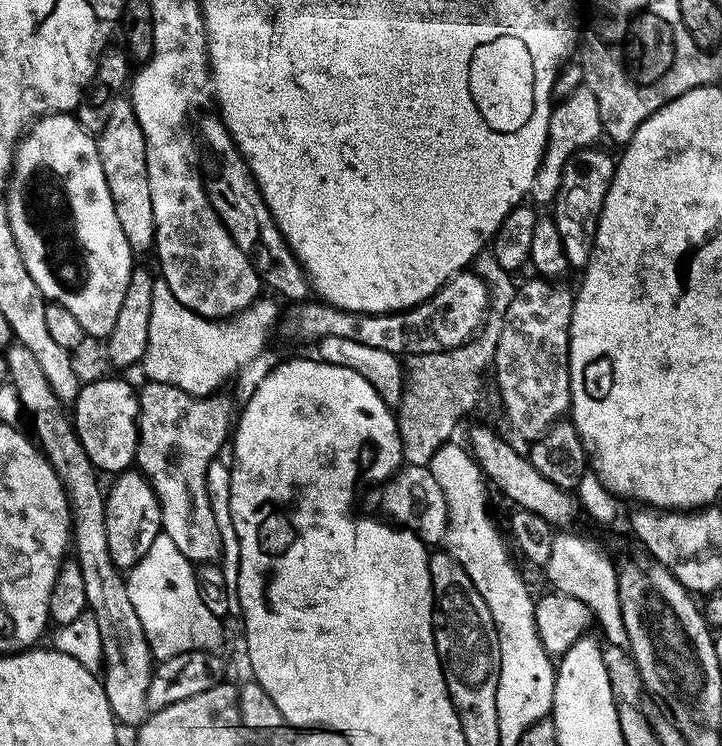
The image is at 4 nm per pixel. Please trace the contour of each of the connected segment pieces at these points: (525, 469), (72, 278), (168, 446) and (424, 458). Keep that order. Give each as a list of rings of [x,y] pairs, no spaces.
[[[486,428],[473,430],[470,451],[479,464],[480,471],[491,483],[493,480],[504,491],[506,499],[513,500],[513,505],[517,509],[532,511],[560,530],[567,529],[571,525],[568,523],[575,518],[576,510],[578,511],[577,497],[569,489],[554,486],[550,478],[542,478],[542,474],[538,474],[538,470],[534,470],[534,466],[528,461],[527,455],[520,453],[519,456],[506,441]]]
[[[54,112],[50,116],[42,116],[23,136],[20,143],[16,145],[16,153],[12,159],[12,175],[8,177],[8,190],[3,193],[6,202],[6,210],[10,220],[10,230],[14,230],[14,242],[18,242],[18,250],[22,254],[22,262],[26,262],[26,270],[30,270],[30,278],[38,286],[38,290],[44,295],[45,301],[53,304],[66,306],[70,314],[82,326],[85,337],[100,336],[106,338],[110,330],[114,330],[114,321],[118,318],[118,310],[122,307],[122,297],[126,294],[126,286],[130,284],[130,274],[134,267],[134,253],[132,247],[126,242],[126,236],[118,230],[103,232],[102,229],[109,224],[115,225],[114,200],[110,198],[110,188],[106,186],[106,176],[102,174],[102,162],[100,161],[100,149],[98,140],[91,132],[87,132],[83,126],[76,121],[75,115],[66,112]]]
[[[145,383],[145,388],[142,387],[138,392],[138,435],[136,438],[136,446],[134,449],[134,464],[141,476],[147,480],[152,488],[153,494],[156,496],[156,501],[160,504],[160,527],[163,535],[170,538],[170,542],[174,544],[180,551],[181,555],[193,565],[205,566],[211,565],[213,562],[221,559],[220,538],[218,526],[215,525],[214,513],[211,510],[210,500],[207,498],[207,467],[210,466],[212,460],[217,459],[221,455],[220,447],[229,439],[230,433],[234,428],[234,412],[232,416],[232,404],[224,397],[224,394],[213,394],[203,398],[190,398],[187,392],[180,388],[175,388],[169,384],[153,384]]]
[[[491,250],[476,255],[474,271],[478,278],[482,278],[488,291],[488,314],[478,335],[461,348],[408,356],[403,365],[404,389],[394,415],[407,463],[426,466],[432,461],[436,451],[455,437],[452,435],[456,432],[456,423],[464,412],[475,406],[476,399],[480,396],[480,375],[487,368],[489,371],[490,365],[495,361],[502,322],[506,318],[510,302],[516,297],[517,285],[512,284],[513,273],[502,270],[502,265],[498,258],[494,258]]]

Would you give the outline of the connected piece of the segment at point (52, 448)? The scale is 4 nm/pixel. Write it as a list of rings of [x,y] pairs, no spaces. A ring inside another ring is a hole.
[[[16,344],[9,347],[8,376],[10,386],[18,394],[23,413],[30,418],[35,441],[55,470],[59,482],[67,494],[69,519],[72,529],[74,561],[82,570],[85,600],[90,618],[98,628],[102,659],[102,683],[111,706],[112,715],[121,725],[139,727],[147,717],[145,692],[149,688],[154,658],[149,650],[146,635],[136,616],[126,588],[125,577],[113,565],[106,541],[104,492],[96,479],[98,474],[82,449],[71,417],[66,416],[65,405],[50,388],[42,366],[35,361],[30,350]]]

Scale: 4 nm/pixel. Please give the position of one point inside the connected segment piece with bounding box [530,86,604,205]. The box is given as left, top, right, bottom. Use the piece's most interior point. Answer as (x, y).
(574, 124)

